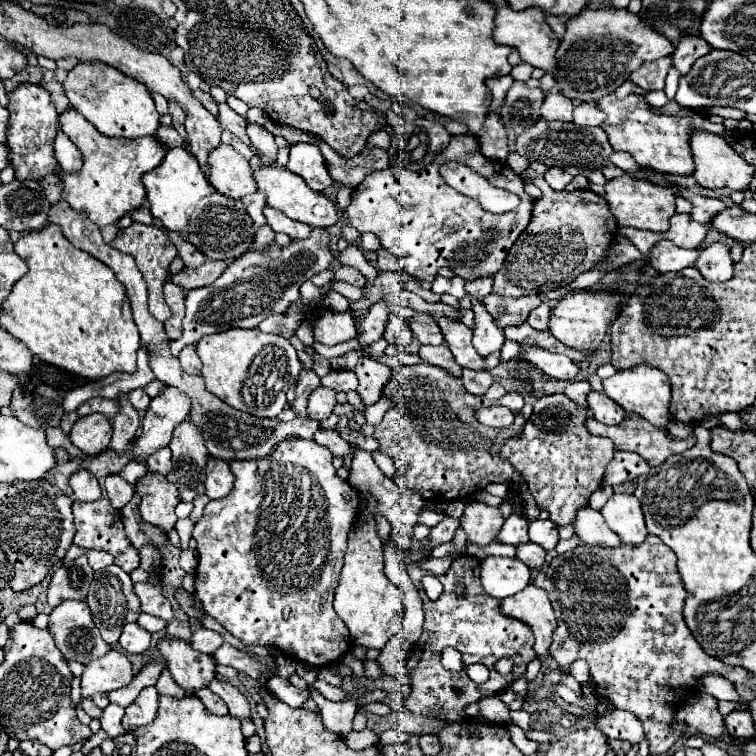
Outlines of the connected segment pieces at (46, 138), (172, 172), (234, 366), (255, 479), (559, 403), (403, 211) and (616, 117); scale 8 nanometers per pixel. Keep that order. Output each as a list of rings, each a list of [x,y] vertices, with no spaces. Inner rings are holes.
[[[21,84],[15,92],[9,94],[9,126],[7,126],[7,146],[11,152],[11,164],[15,176],[25,180],[43,180],[47,174],[57,172],[57,158],[53,156],[53,140],[59,130],[59,114],[51,102],[49,92],[39,84]]]
[[[185,148],[167,150],[165,160],[155,170],[143,174],[147,190],[147,204],[151,214],[161,220],[167,230],[177,230],[187,236],[209,260],[235,260],[253,244],[253,222],[245,212],[241,200],[219,194],[203,174],[197,158]]]
[[[229,328],[211,336],[205,336],[197,342],[197,354],[203,362],[203,370],[201,376],[205,378],[207,390],[213,392],[215,396],[219,396],[223,402],[227,402],[229,406],[243,410],[247,414],[253,414],[257,418],[277,418],[277,414],[285,408],[287,400],[287,388],[289,384],[297,382],[299,370],[301,370],[301,362],[297,358],[297,350],[293,348],[293,344],[279,336],[279,334],[265,334],[259,328],[253,330],[245,330],[245,328]]]
[[[297,436],[285,438],[265,458],[233,460],[229,464],[231,472],[235,476],[233,490],[221,500],[211,500],[205,506],[205,512],[193,530],[193,538],[197,540],[197,552],[199,552],[199,564],[197,564],[197,572],[195,572],[195,576],[197,576],[195,578],[195,594],[203,602],[205,612],[211,614],[229,634],[239,638],[243,644],[263,644],[263,646],[271,644],[271,646],[281,648],[291,658],[297,658],[301,662],[309,662],[315,666],[325,666],[325,664],[337,662],[341,658],[341,654],[349,648],[349,630],[345,628],[345,622],[337,616],[337,612],[333,608],[333,596],[335,596],[335,588],[339,584],[343,556],[347,550],[347,534],[353,526],[353,520],[355,520],[355,514],[359,508],[359,492],[355,488],[351,488],[349,482],[345,482],[337,476],[335,468],[331,466],[331,460],[333,460],[333,454],[329,452],[329,448],[317,444],[315,440],[303,440]]]
[[[565,394],[539,396],[533,404],[533,414],[527,420],[523,432],[507,440],[505,446],[501,448],[501,458],[511,462],[513,468],[517,468],[521,476],[525,476],[525,484],[529,488],[529,494],[535,498],[537,508],[549,512],[549,518],[551,522],[555,522],[555,526],[569,526],[577,510],[589,504],[591,494],[601,486],[605,466],[615,456],[615,446],[611,440],[589,434],[589,430],[585,428],[587,416],[589,416],[589,410],[577,408],[577,404],[573,404],[573,400],[567,400]]]
[[[473,134],[453,136],[449,146],[439,152],[437,160],[419,172],[411,172],[407,168],[387,168],[381,172],[371,172],[351,196],[351,204],[347,208],[349,220],[353,228],[363,232],[373,232],[381,246],[397,256],[403,268],[417,280],[433,280],[439,268],[451,268],[463,280],[475,280],[479,276],[493,276],[503,266],[503,260],[525,230],[531,220],[531,202],[529,194],[523,188],[521,176],[517,176],[507,164],[487,160],[479,150],[475,150],[477,138]],[[445,162],[461,162],[475,172],[479,172],[489,184],[513,192],[521,198],[519,208],[515,212],[491,214],[481,208],[477,200],[449,188],[439,168]],[[495,226],[495,240],[481,240],[485,232]]]
[[[609,94],[607,98],[601,98],[597,104],[601,110],[607,112],[607,120],[605,124],[601,124],[601,128],[607,132],[613,150],[625,150],[637,160],[637,164],[653,168],[657,172],[683,174],[683,176],[693,172],[693,158],[691,158],[691,148],[689,148],[689,132],[691,132],[689,126],[723,136],[723,124],[713,124],[709,118],[699,116],[697,112],[691,116],[683,116],[683,122],[679,122],[677,116],[667,116],[667,114],[657,114],[657,112],[655,114],[649,112],[651,120],[643,118],[643,104],[637,110],[635,96],[627,96],[621,100],[615,94]]]

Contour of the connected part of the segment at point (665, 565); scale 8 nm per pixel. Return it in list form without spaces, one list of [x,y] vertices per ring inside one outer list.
[[[649,534],[643,544],[637,544],[637,548],[631,544],[623,544],[619,548],[587,544],[579,546],[573,552],[555,556],[551,564],[543,566],[533,580],[537,588],[547,590],[557,616],[557,628],[553,630],[553,644],[549,654],[563,672],[569,672],[569,664],[573,660],[587,660],[597,694],[609,698],[615,708],[631,710],[643,722],[651,754],[667,752],[683,734],[683,722],[677,722],[671,728],[679,708],[671,704],[683,704],[689,696],[693,696],[693,690],[703,674],[715,672],[733,684],[745,684],[751,680],[749,670],[741,666],[729,666],[705,654],[699,642],[693,638],[691,630],[683,622],[683,600],[687,592],[677,574],[675,560],[677,558],[669,546],[665,546],[661,538]]]

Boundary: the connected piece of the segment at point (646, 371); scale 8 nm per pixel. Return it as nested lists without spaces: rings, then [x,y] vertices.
[[[635,366],[631,370],[619,370],[615,376],[603,380],[605,394],[615,400],[627,414],[639,414],[649,420],[655,428],[665,430],[669,424],[669,400],[671,400],[671,384],[665,372],[651,366]]]

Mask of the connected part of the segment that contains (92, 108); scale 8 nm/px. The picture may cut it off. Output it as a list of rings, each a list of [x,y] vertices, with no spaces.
[[[79,62],[73,70],[69,70],[63,88],[71,106],[105,136],[139,138],[155,134],[159,128],[159,112],[155,110],[149,88],[107,64]]]

